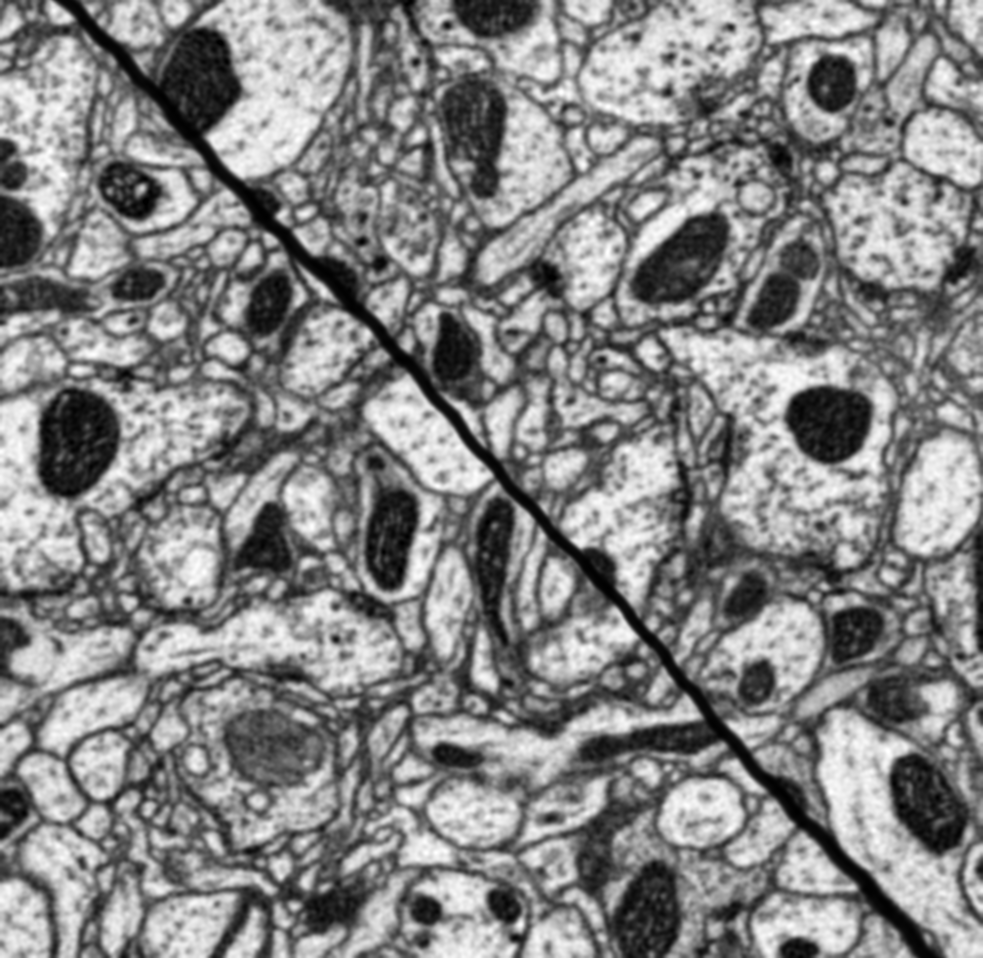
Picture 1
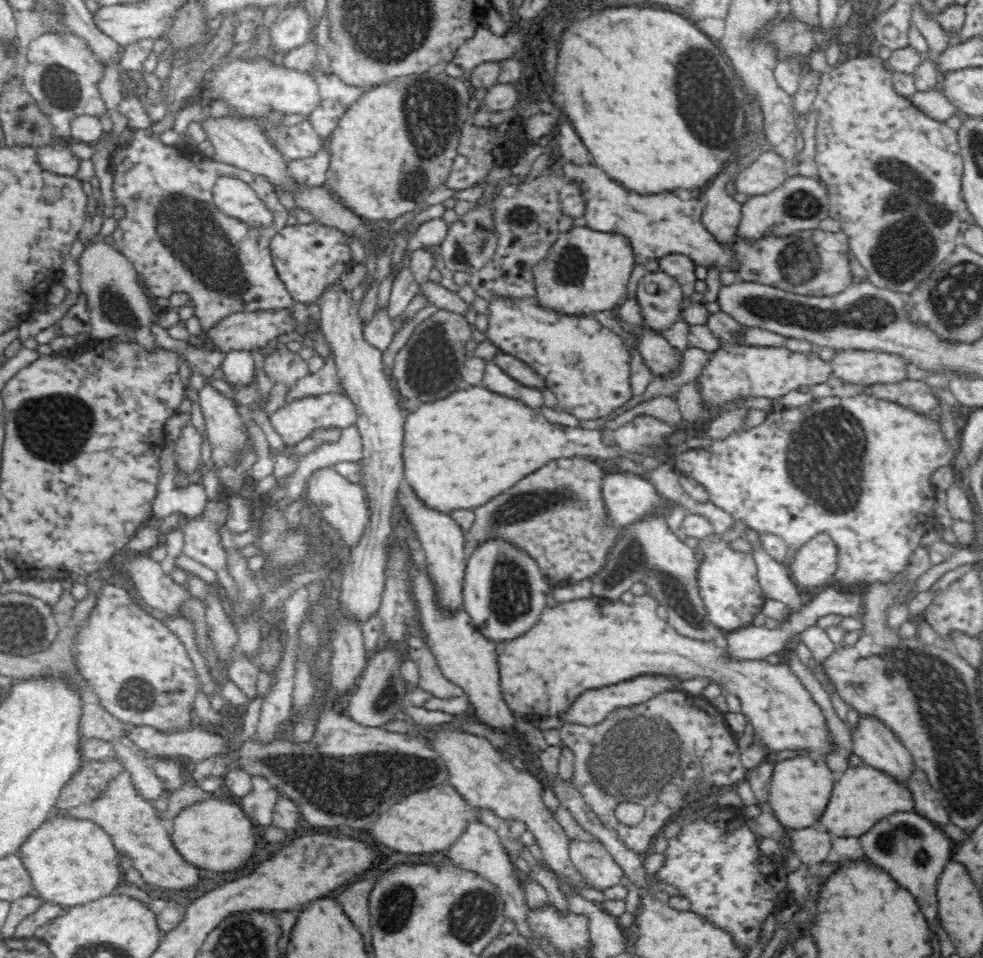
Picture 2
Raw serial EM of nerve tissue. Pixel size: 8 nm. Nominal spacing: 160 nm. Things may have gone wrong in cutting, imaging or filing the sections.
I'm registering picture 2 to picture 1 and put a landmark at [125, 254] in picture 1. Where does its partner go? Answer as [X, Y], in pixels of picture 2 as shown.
[787, 276]

